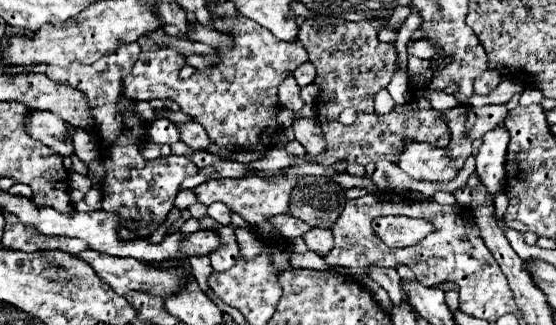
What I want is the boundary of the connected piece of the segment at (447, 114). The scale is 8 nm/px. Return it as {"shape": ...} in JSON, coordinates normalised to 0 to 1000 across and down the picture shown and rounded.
{"shape":[[[826,323],[818,335],[793,345],[793,354],[804,372],[811,403],[811,440],[804,446],[804,458],[786,458],[786,452],[768,446],[768,440],[732,440],[728,471],[718,483],[718,514],[750,557],[772,557],[772,563],[815,557],[822,545],[826,520],[833,514],[836,489],[847,477],[847,458],[851,458],[847,428],[833,409],[833,385],[840,372],[840,329]]]}

